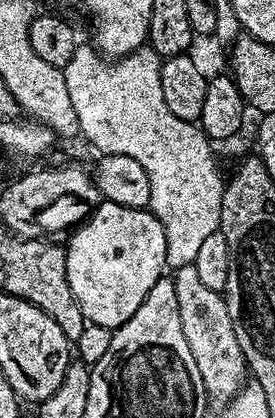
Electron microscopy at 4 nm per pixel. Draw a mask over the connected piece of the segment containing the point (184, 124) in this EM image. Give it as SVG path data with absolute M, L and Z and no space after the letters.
M81 43L66 64L63 78L78 117L82 138L86 138L104 156L128 155L144 168L150 187L148 208L165 230L166 266L174 271L194 264L202 242L220 230L225 181L217 171L210 138L204 136L198 124L179 119L166 106L160 77L162 62L163 59L148 45L135 49L125 57L105 60L92 44Z

